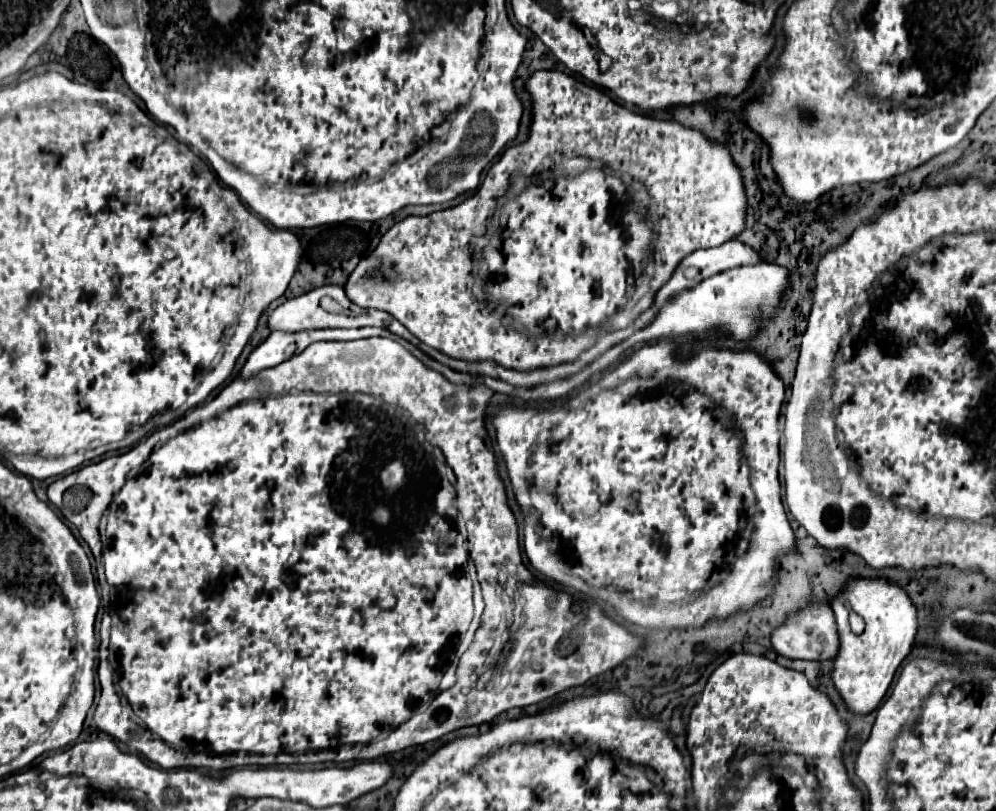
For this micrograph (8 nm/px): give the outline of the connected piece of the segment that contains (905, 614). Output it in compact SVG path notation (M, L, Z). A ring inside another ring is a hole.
M849 578L831 598L831 608L839 628L839 652L835 656L833 684L841 692L847 706L857 714L875 710L885 696L895 670L907 658L915 644L917 610L903 586L887 582L885 578ZM849 612L857 612L865 620L863 634L853 634L849 626Z

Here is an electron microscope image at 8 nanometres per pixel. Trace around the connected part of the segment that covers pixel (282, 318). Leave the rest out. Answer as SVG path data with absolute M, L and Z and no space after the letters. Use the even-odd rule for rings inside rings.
M319 286L303 296L297 296L297 298L291 298L287 300L285 304L281 304L279 308L275 308L271 314L269 314L269 320L267 320L267 328L271 332L275 330L283 330L283 332L303 332L303 330L325 330L325 328L363 328L363 326L385 326L389 328L393 334L405 338L407 342L419 346L421 342L409 334L409 330L405 326L401 326L395 318L391 318L387 312L379 312L379 310L363 310L359 306L355 306L353 302L349 302L349 298L345 296L345 290L341 286ZM323 296L329 296L333 300L337 300L343 308L345 308L345 314L331 314L327 310L323 310L319 306L319 300Z

